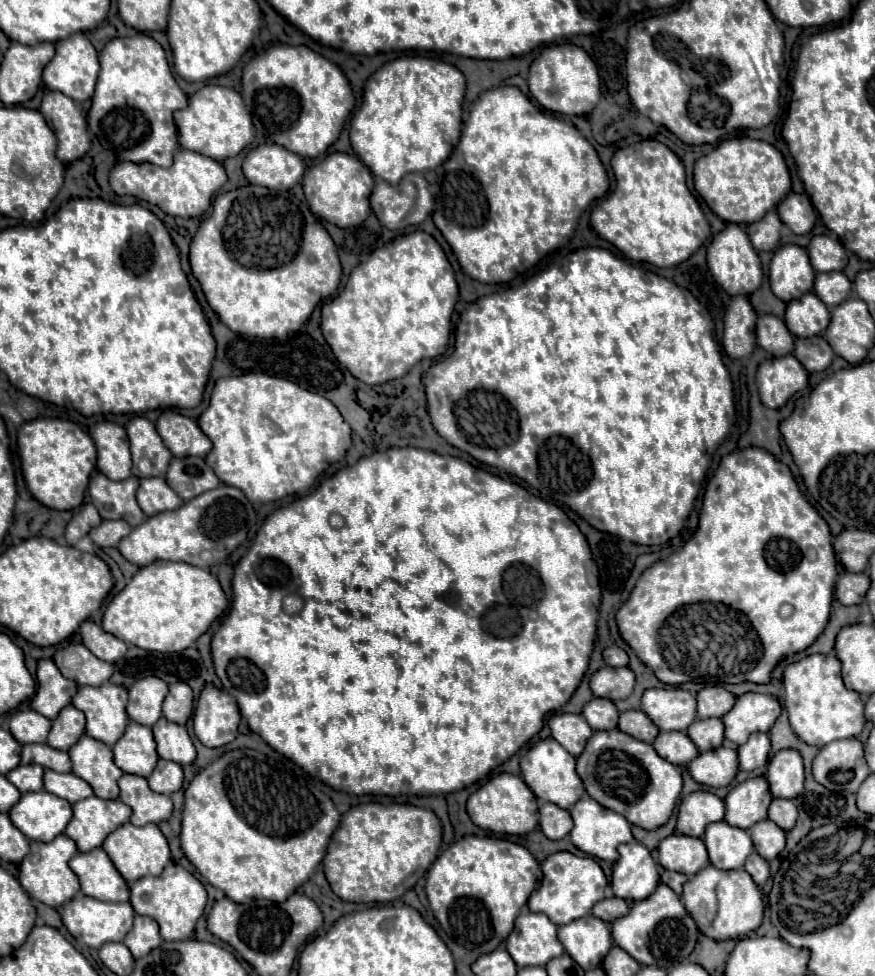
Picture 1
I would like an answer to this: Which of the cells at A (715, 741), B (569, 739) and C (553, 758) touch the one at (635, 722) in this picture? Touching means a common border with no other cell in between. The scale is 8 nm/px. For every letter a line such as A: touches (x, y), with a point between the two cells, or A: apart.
A: apart
B: apart
C: apart

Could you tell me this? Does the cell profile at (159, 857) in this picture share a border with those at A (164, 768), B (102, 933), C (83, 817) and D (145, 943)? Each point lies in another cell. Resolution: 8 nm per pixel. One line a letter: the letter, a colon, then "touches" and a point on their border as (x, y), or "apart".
A: apart
B: apart
C: touches (113, 831)
D: apart

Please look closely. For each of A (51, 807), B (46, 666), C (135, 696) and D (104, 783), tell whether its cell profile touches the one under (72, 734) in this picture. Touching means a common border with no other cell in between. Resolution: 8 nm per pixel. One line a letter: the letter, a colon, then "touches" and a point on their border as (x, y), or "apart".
A: apart
B: touches (61, 711)
C: apart
D: touches (77, 741)

